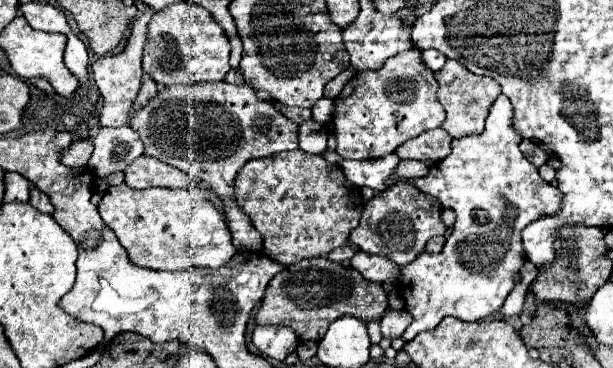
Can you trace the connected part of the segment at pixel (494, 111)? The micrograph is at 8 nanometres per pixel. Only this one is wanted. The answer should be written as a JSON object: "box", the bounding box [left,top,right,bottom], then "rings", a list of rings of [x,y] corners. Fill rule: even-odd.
{"box":[395,96,563,342],"rings":[[[499,96],[489,110],[485,132],[453,140],[451,146],[453,150],[445,160],[435,162],[425,178],[411,180],[411,184],[415,184],[421,192],[437,198],[443,208],[455,210],[457,222],[453,234],[445,242],[443,252],[439,254],[423,252],[417,256],[413,264],[401,268],[401,276],[395,288],[399,296],[405,298],[405,310],[411,316],[415,316],[415,320],[401,334],[405,342],[413,340],[423,330],[433,330],[445,316],[453,316],[463,322],[477,322],[479,318],[491,316],[503,306],[507,294],[513,290],[515,276],[519,274],[519,268],[525,262],[521,230],[533,220],[541,218],[543,214],[553,214],[563,198],[559,188],[545,182],[539,176],[537,168],[523,156],[523,152],[519,150],[521,140],[523,138],[513,128],[511,102],[507,96]]]}

